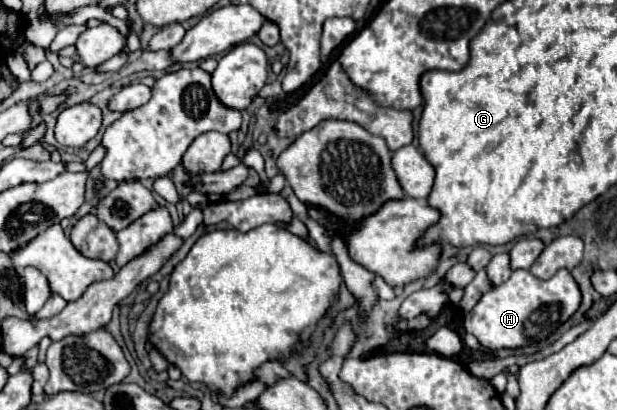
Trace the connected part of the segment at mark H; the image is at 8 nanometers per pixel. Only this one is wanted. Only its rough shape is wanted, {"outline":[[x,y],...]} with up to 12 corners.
{"outline":[[515,270],[463,328],[489,350],[547,340],[579,306],[567,270]]}

